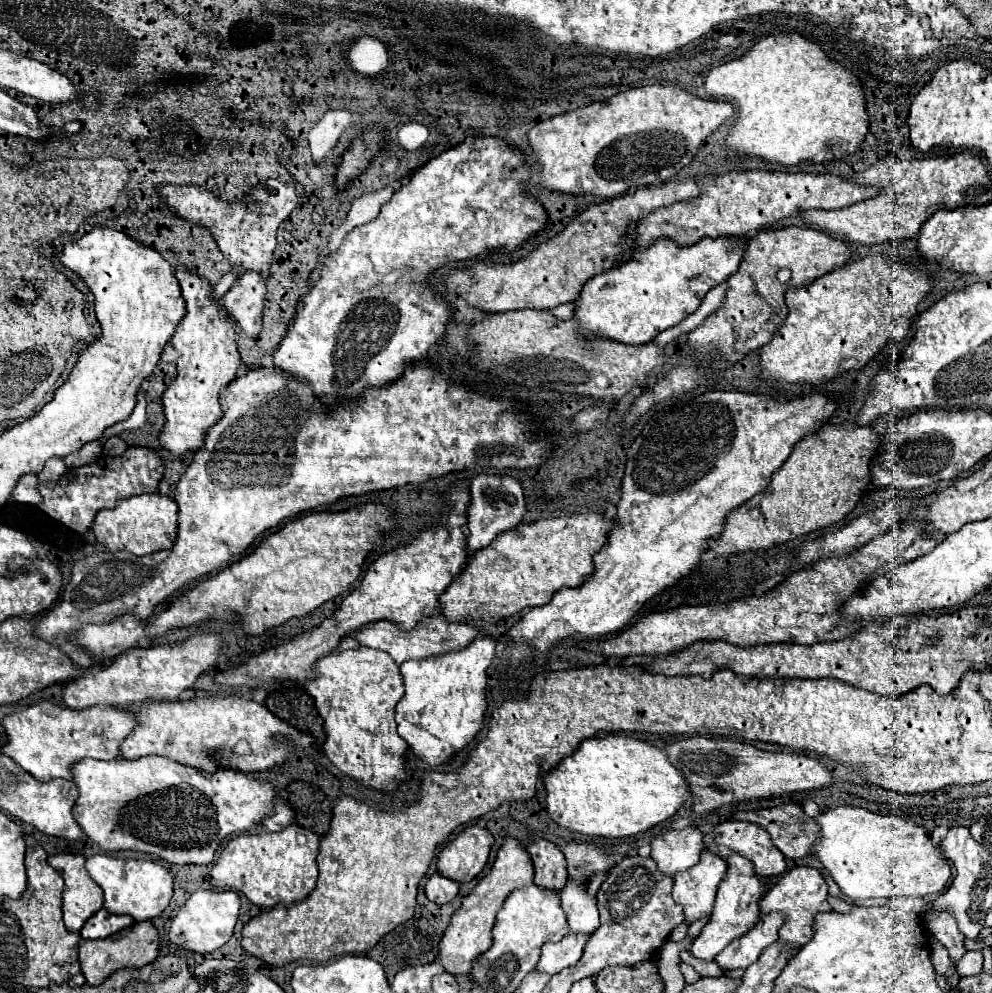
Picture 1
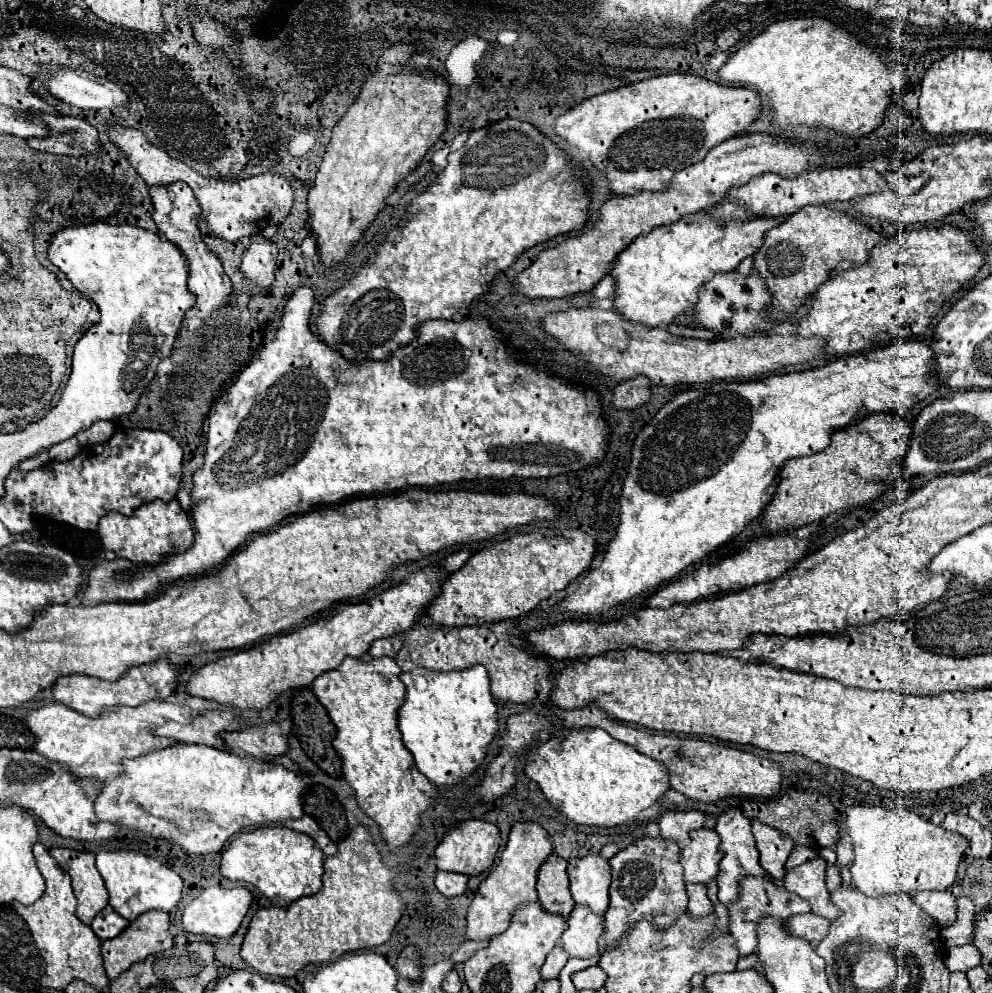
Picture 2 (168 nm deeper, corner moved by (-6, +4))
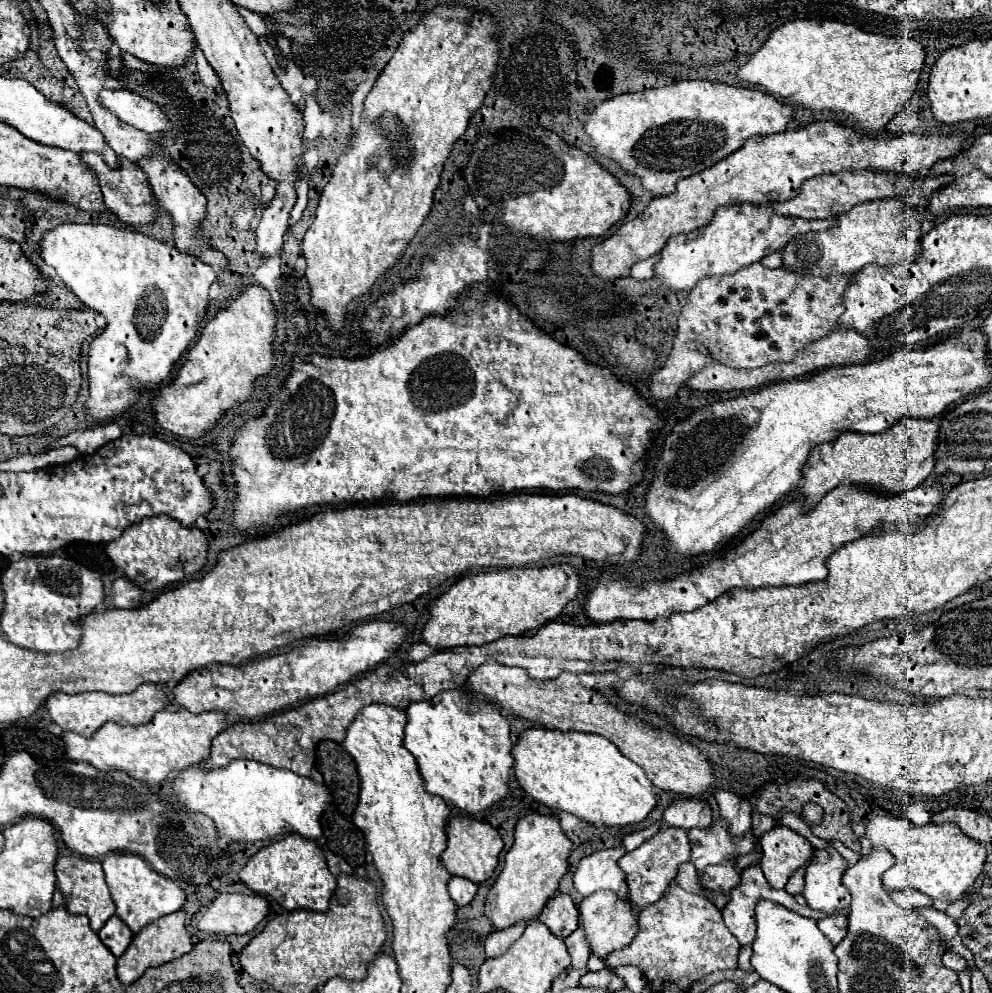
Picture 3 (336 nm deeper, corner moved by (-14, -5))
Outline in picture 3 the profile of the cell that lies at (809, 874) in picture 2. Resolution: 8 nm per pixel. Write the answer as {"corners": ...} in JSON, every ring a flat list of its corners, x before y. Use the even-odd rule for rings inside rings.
{"corners":[[834,847,814,851,814,861,806,869,806,887,802,893,810,909,836,915,838,909,850,907,850,893,840,881,844,869,846,861]]}

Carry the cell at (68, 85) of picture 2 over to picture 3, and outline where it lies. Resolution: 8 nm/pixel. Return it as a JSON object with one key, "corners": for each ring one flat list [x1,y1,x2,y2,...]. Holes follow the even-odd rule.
{"corners":[[102,89,98,93,98,103,112,111,120,121,126,121,128,125,146,131,150,137,160,137,162,133,172,131,172,123,162,113,162,109,132,91]]}

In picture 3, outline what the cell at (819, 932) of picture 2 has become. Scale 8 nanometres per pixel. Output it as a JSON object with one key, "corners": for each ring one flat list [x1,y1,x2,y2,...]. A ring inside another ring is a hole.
{"corners":[[824,917,818,921,820,931,830,939,832,945,838,945,844,935,846,935,846,927,848,927,848,919,846,917]]}

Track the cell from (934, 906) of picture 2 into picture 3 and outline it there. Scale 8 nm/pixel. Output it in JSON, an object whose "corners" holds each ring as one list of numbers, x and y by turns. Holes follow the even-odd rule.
{"corners":[[904,889,904,891,892,891,890,897,904,909,920,909,920,907,932,907,932,899,916,889]]}

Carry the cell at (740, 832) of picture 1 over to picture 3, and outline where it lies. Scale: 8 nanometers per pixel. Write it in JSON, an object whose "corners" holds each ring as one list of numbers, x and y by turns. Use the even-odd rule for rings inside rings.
{"corners":[[774,827,774,829,766,831,764,835,760,835,760,847,762,847,762,853,764,853,760,867,762,867,770,887,774,887,774,889,784,889,790,875,812,857,812,845,802,835,794,833,788,827]]}

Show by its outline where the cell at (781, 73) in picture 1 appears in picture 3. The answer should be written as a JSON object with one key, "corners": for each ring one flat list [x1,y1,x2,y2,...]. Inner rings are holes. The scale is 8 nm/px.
{"corners":[[798,19,784,23,774,33,770,33,766,43,738,71,738,79,760,85,770,95,792,99,796,101,796,105,808,107,810,111,842,113,846,119,856,121,866,131,882,131,914,93,922,67,924,49,914,39,866,33,854,25,846,25,840,21]]}

